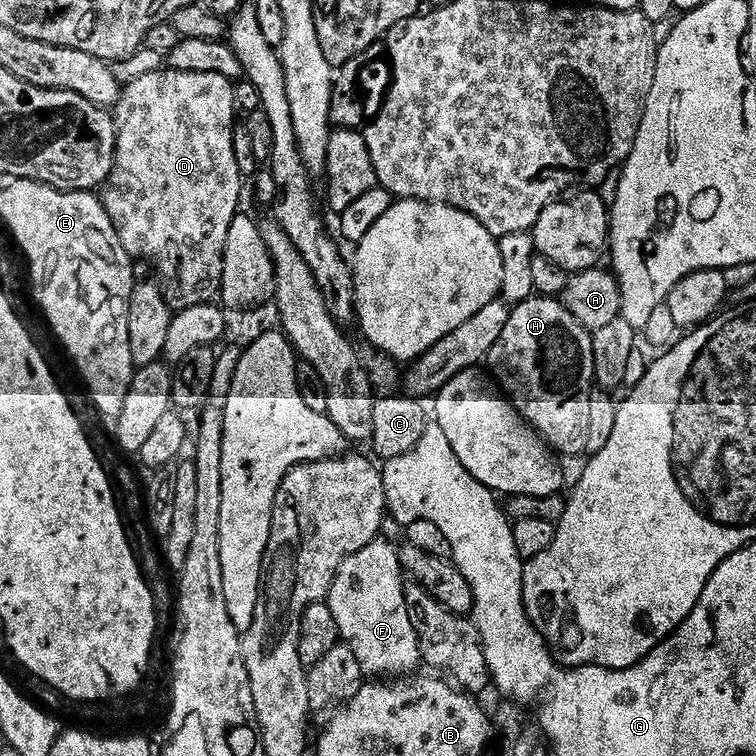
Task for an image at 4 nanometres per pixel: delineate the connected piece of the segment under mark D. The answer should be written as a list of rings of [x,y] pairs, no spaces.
[[[161,70],[146,74],[143,78],[134,78],[134,82],[123,85],[120,99],[114,105],[116,122],[116,161],[108,181],[102,186],[102,199],[106,214],[110,214],[110,222],[114,222],[114,230],[122,242],[122,246],[133,258],[141,256],[156,267],[155,275],[162,281],[166,289],[166,299],[173,309],[181,310],[199,304],[206,304],[217,299],[220,283],[224,277],[224,251],[226,236],[230,234],[230,222],[241,211],[240,183],[242,177],[238,170],[238,158],[234,158],[234,129],[236,121],[236,92],[233,81],[214,73],[184,73]]]

